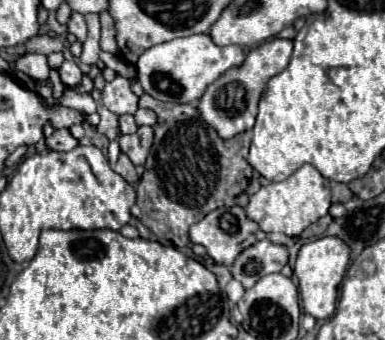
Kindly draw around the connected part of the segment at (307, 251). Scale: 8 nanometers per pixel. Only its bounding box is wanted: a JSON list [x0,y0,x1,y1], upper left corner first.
[294,237,350,319]

